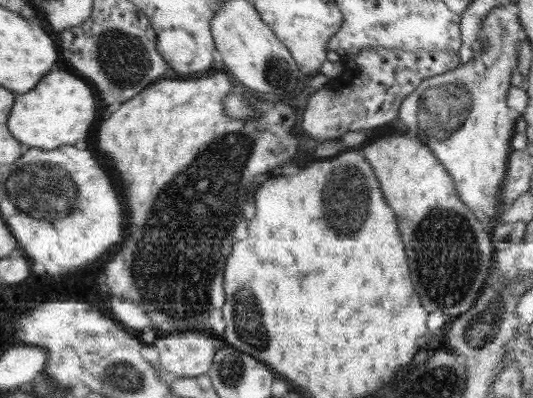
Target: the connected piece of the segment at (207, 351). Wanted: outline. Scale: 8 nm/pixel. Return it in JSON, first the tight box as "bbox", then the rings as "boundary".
{"bbox":[149,309,226,378],"boundary":[[[215,309],[210,315],[208,322],[212,326],[212,330],[216,333],[216,337],[204,335],[201,331],[186,333],[186,335],[168,335],[166,337],[156,339],[156,341],[149,341],[149,352],[155,356],[160,367],[164,368],[170,374],[177,375],[182,378],[191,378],[199,375],[204,375],[211,368],[215,353],[218,350],[219,338],[222,337],[226,325],[213,325],[220,321],[224,321],[222,317],[222,310]]]}

